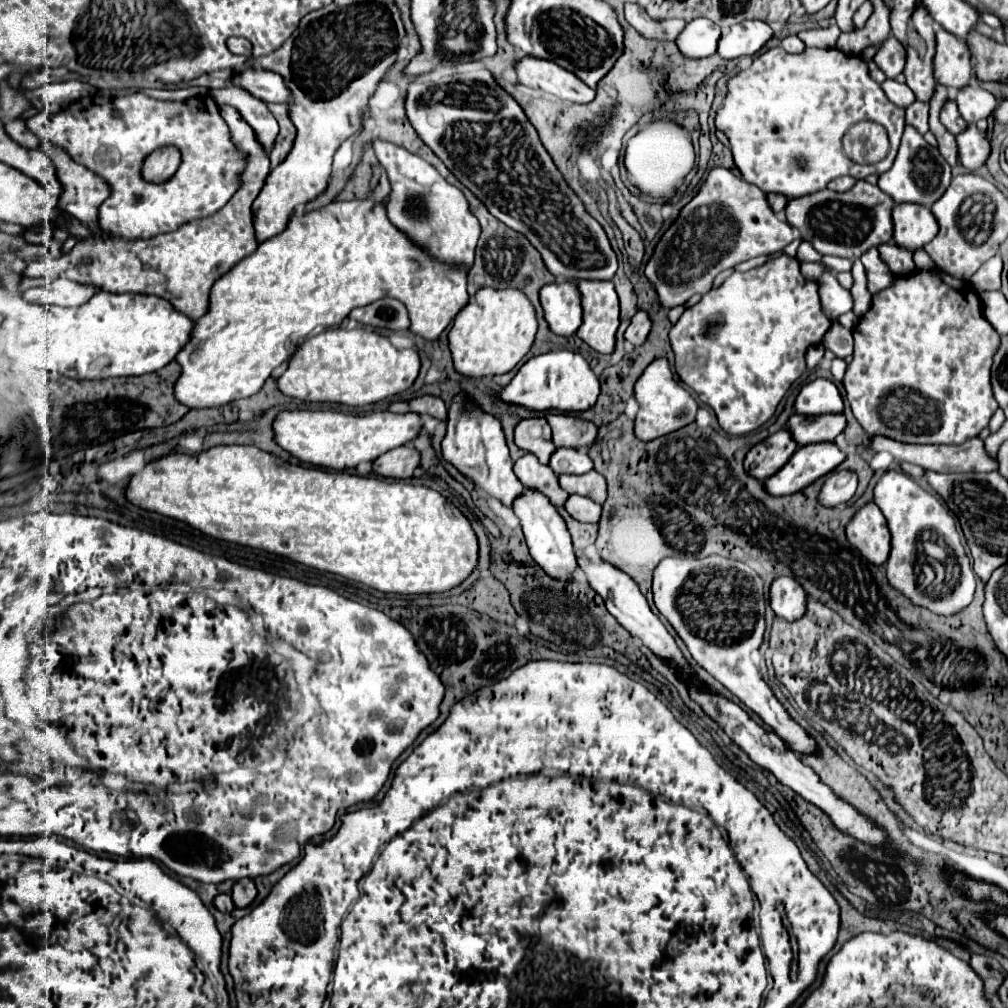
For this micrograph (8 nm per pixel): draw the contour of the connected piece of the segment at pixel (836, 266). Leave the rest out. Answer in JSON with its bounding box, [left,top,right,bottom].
[822,256,852,272]

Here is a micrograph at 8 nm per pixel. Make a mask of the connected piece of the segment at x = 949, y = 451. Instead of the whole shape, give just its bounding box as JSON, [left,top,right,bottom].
[870,436,998,472]

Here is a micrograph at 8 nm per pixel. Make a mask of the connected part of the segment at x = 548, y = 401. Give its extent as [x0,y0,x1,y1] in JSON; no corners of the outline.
[500,350,600,412]

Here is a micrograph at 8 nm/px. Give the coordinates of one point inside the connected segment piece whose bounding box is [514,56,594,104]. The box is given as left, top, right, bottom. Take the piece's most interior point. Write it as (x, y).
(539, 74)

